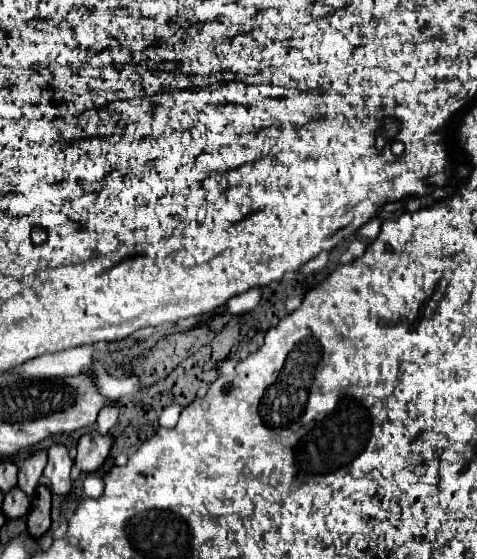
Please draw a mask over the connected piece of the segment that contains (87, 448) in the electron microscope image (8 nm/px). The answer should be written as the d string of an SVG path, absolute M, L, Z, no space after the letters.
M86 433L78 441L78 455L76 455L76 467L84 473L96 471L104 459L108 457L112 447L112 437L110 435L100 435L100 433Z

